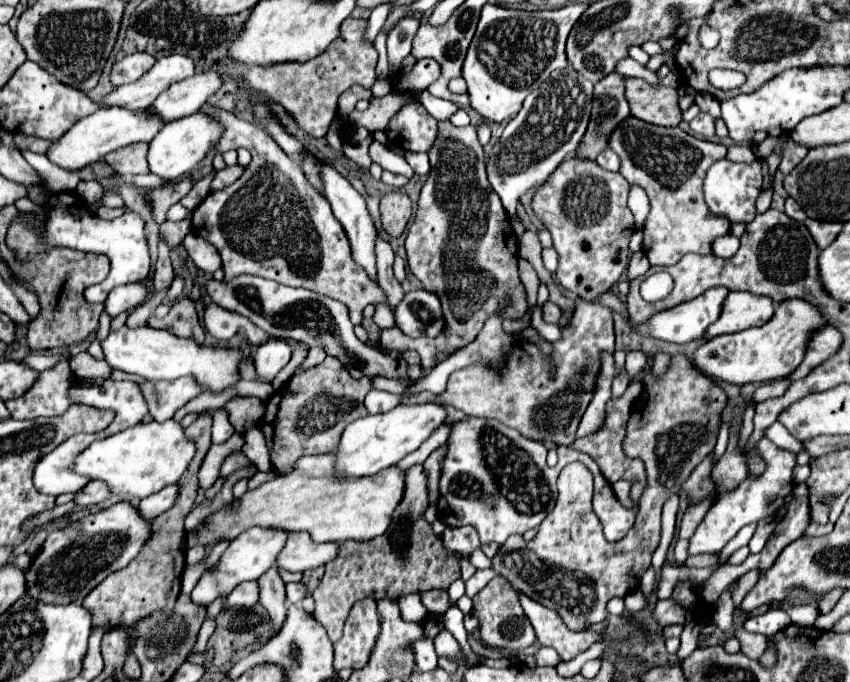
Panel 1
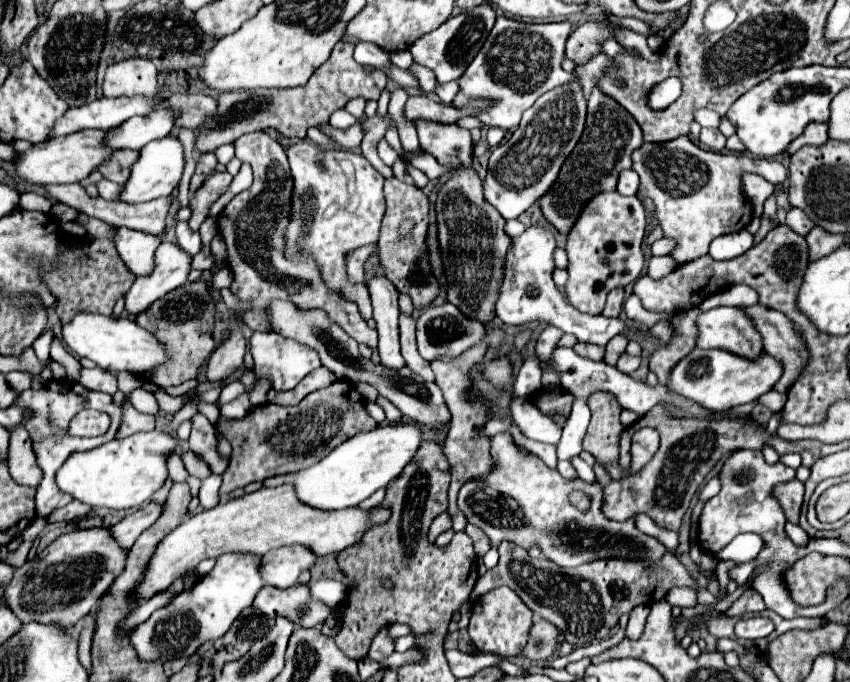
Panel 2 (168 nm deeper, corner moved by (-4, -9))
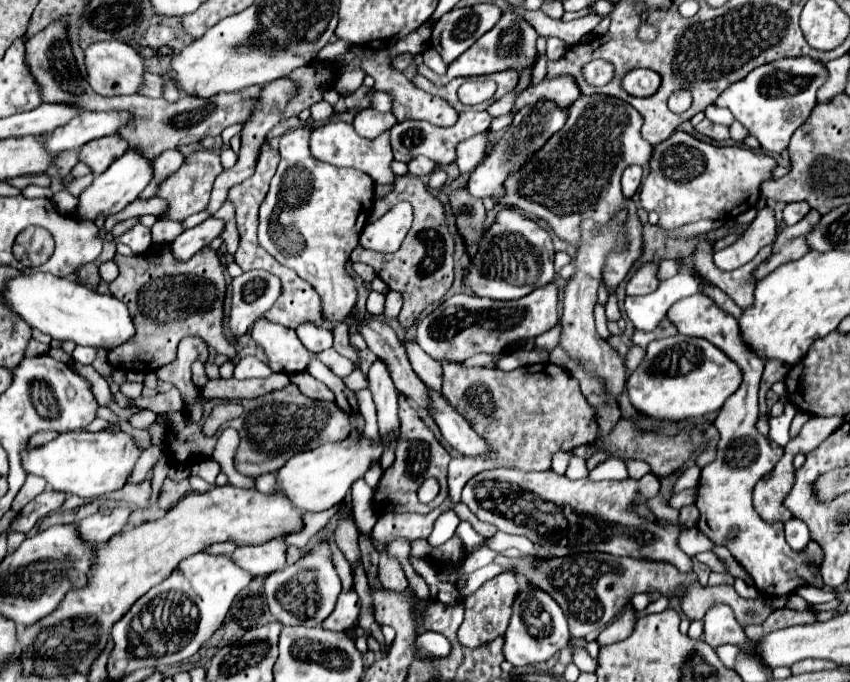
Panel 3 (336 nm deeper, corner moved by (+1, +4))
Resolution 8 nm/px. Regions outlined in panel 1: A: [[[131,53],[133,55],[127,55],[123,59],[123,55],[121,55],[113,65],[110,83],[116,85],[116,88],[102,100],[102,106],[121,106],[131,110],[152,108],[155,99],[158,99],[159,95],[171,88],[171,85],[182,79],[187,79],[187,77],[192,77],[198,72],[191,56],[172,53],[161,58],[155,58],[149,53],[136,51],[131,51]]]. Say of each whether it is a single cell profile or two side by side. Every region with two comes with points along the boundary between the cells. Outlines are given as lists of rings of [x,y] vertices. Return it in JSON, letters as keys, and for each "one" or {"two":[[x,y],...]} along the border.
{"A":{"two":[[156,58],[151,68],[140,78],[116,87]]}}

